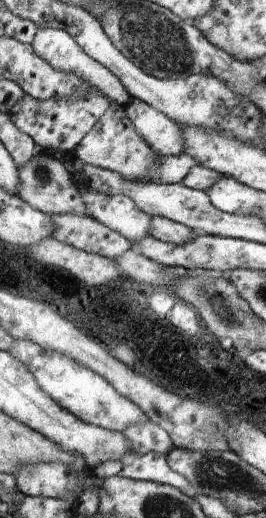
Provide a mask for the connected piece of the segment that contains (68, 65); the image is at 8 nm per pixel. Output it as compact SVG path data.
M40 28L32 39L32 47L40 59L45 59L56 71L74 73L78 79L84 79L88 85L96 88L110 102L127 106L134 97L122 85L122 82L107 67L87 56L84 50L76 43L76 40L64 30L54 28Z

